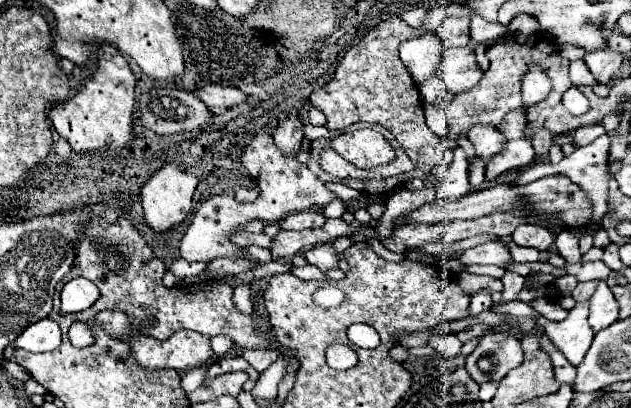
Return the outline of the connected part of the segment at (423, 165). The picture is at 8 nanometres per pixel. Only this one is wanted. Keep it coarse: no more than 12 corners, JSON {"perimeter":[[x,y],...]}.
{"perimeter":[[400,16],[374,26],[310,94],[328,130],[386,126],[412,172],[349,180],[392,192],[426,178],[438,138],[398,46],[420,36]]}

